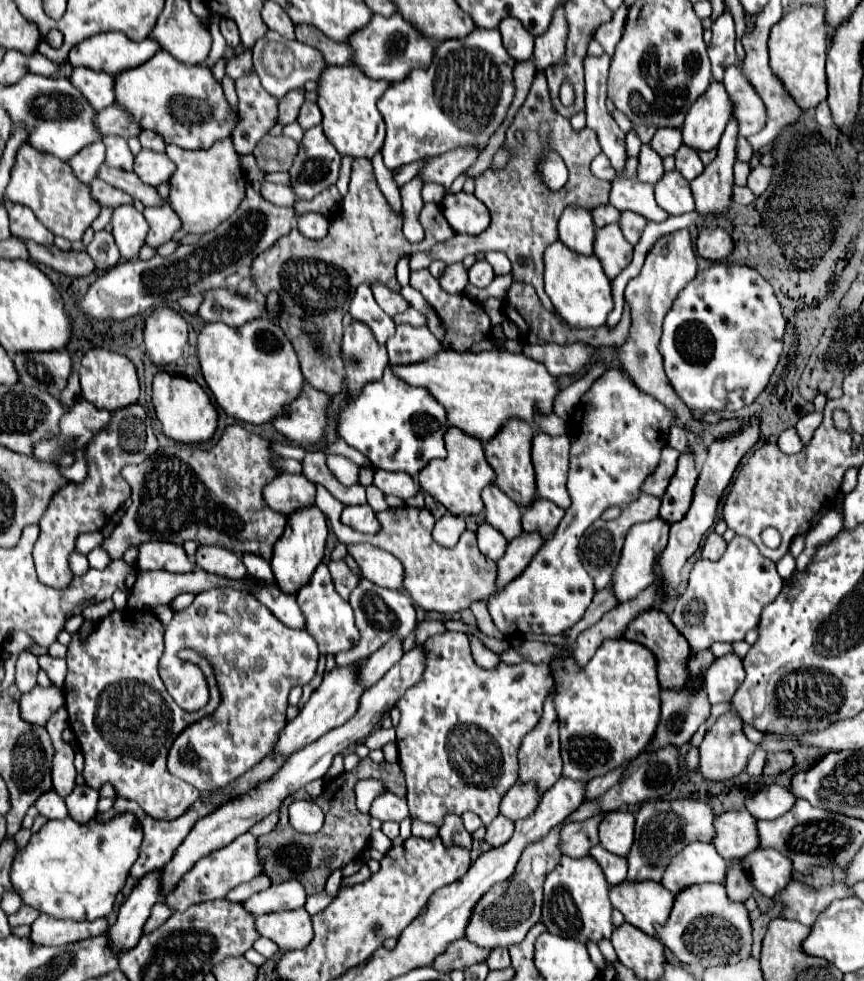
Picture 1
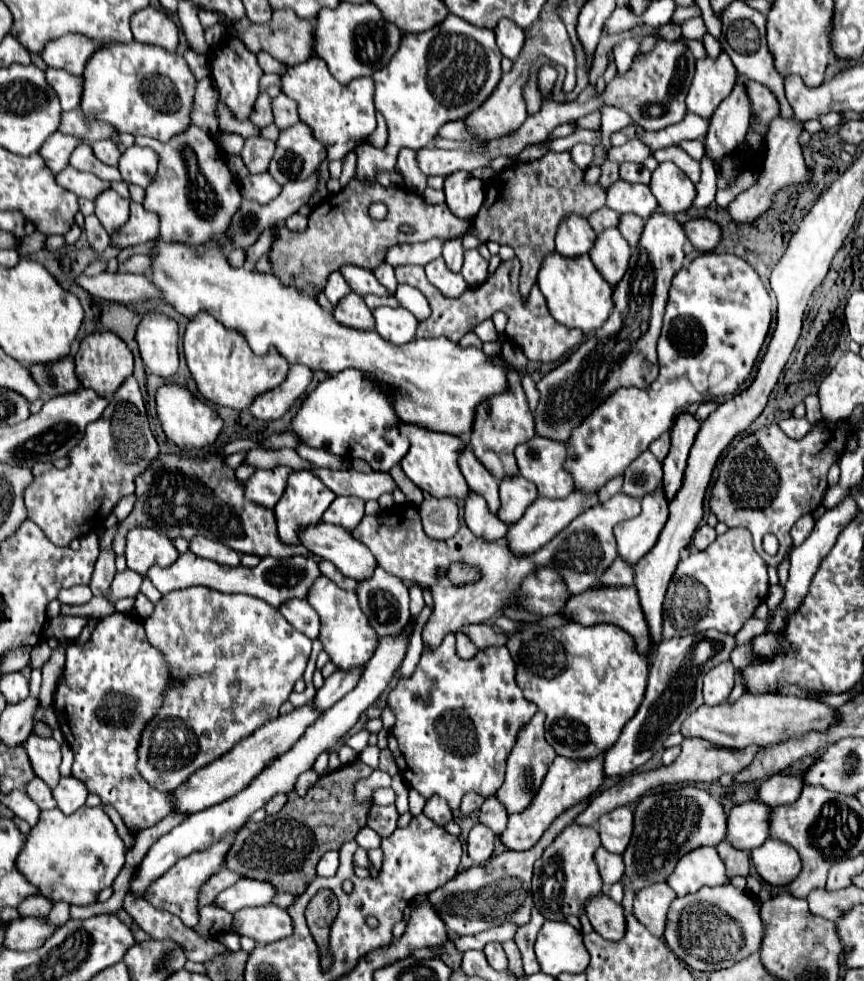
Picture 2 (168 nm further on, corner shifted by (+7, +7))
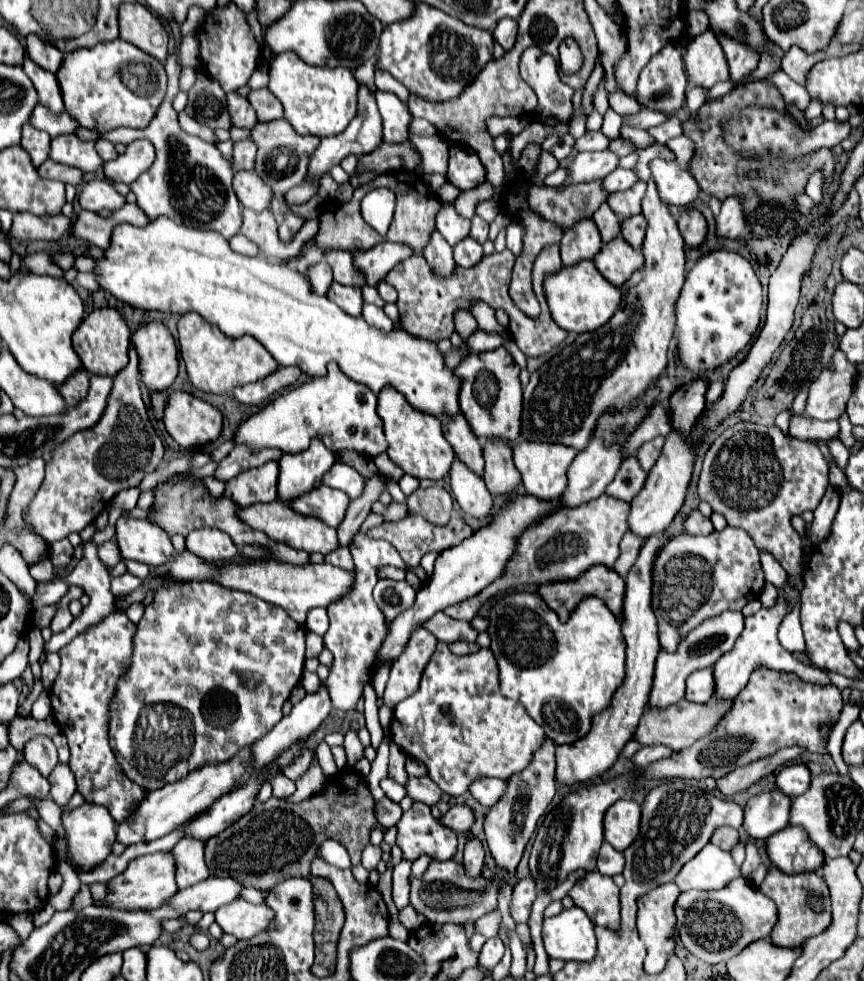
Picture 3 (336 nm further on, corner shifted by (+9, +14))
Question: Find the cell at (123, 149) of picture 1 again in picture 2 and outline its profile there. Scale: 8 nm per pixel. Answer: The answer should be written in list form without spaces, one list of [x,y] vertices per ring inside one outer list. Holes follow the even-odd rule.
[[[104,139],[104,141],[96,141],[92,145],[92,151],[94,155],[106,163],[106,165],[118,165],[118,157],[120,157],[120,151],[118,151],[118,145],[112,141],[112,139]]]

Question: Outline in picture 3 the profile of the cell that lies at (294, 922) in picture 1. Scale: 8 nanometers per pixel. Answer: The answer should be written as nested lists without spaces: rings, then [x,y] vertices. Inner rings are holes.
[[[242,898],[232,900],[232,904],[222,906],[216,912],[216,922],[226,934],[236,936],[238,940],[246,940],[250,936],[256,936],[264,932],[264,928],[270,926],[274,918],[274,912],[266,904],[250,904]]]

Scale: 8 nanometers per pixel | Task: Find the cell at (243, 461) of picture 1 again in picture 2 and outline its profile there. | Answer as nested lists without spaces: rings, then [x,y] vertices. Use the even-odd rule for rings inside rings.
[[[222,451],[194,457],[160,453],[158,459],[154,459],[154,463],[150,463],[142,475],[138,475],[134,485],[134,509],[122,523],[118,523],[118,531],[112,541],[116,555],[124,555],[126,533],[134,527],[156,529],[168,539],[184,537],[190,541],[196,535],[204,535],[212,541],[224,543],[238,553],[252,553],[258,557],[308,555],[306,547],[288,547],[280,543],[274,511],[246,501],[244,483],[240,483],[234,469],[226,465],[226,455]]]

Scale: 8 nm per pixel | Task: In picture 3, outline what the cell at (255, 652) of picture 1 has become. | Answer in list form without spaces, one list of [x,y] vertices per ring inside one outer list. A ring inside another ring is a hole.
[[[196,580],[172,588],[162,588],[160,592],[156,592],[152,604],[146,606],[142,620],[136,624],[136,636],[132,640],[134,640],[134,650],[132,650],[130,666],[126,668],[124,676],[120,676],[120,682],[116,682],[116,692],[110,704],[108,736],[122,772],[132,782],[140,784],[146,792],[178,782],[202,766],[228,762],[232,756],[236,756],[240,748],[246,748],[256,740],[260,740],[260,736],[266,736],[282,720],[282,704],[290,698],[292,688],[300,682],[304,668],[304,648],[306,648],[304,628],[296,624],[282,608],[276,608],[256,596],[248,596],[248,592],[236,592],[230,588],[220,588],[220,584],[208,584]]]

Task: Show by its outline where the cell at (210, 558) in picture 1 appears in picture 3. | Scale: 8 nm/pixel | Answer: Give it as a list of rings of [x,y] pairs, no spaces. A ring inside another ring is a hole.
[[[212,528],[190,532],[186,538],[186,548],[204,560],[234,560],[238,554],[238,548],[228,534]]]

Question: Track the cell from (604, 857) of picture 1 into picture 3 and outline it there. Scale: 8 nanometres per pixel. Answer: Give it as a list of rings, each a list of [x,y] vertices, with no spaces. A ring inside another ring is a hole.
[[[604,842],[602,848],[600,848],[600,856],[598,856],[596,868],[598,868],[600,874],[606,874],[606,876],[622,874],[622,870],[624,870],[624,856],[622,856],[622,852],[614,850],[608,842]]]

